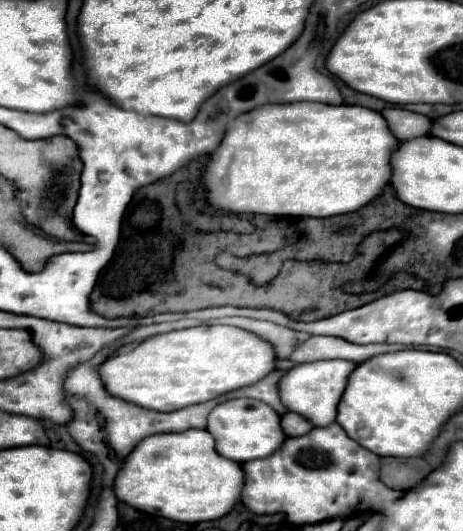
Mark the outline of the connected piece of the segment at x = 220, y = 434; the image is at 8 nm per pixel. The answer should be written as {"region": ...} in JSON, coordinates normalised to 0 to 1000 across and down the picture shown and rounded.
{"region":[[[503,750],[469,761],[447,783],[447,814],[464,825],[469,855],[516,874],[581,859],[616,829],[611,810],[603,806],[603,780],[572,757],[546,750]]]}

